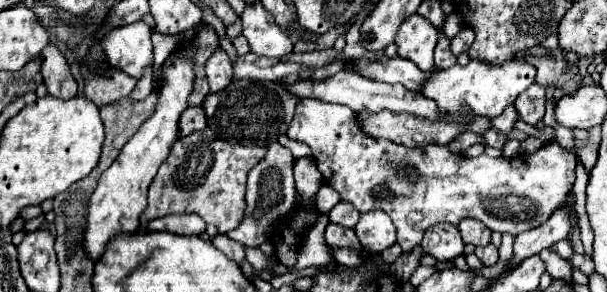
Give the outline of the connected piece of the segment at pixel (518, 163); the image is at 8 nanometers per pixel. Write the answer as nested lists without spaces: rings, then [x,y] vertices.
[[[299,99],[287,137],[309,145],[325,183],[331,185],[343,201],[349,201],[359,213],[367,213],[373,209],[385,211],[397,227],[397,243],[403,251],[411,251],[415,245],[419,245],[427,227],[443,221],[459,225],[459,221],[465,217],[483,221],[483,225],[487,225],[491,231],[519,235],[545,223],[553,209],[557,209],[557,205],[565,201],[565,195],[575,183],[577,159],[559,143],[547,143],[537,153],[517,155],[511,161],[505,157],[491,159],[485,153],[479,157],[455,155],[445,145],[425,145],[409,149],[405,145],[365,135],[357,127],[355,115],[353,111],[349,111],[349,107],[321,103],[321,99]]]

